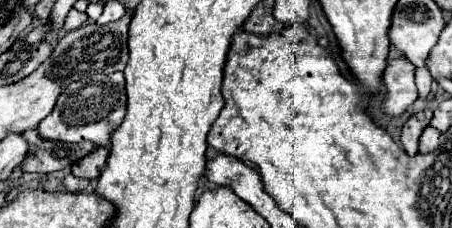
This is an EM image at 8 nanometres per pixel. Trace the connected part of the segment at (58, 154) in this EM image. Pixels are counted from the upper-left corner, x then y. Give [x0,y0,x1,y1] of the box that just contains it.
[22,129,96,173]

